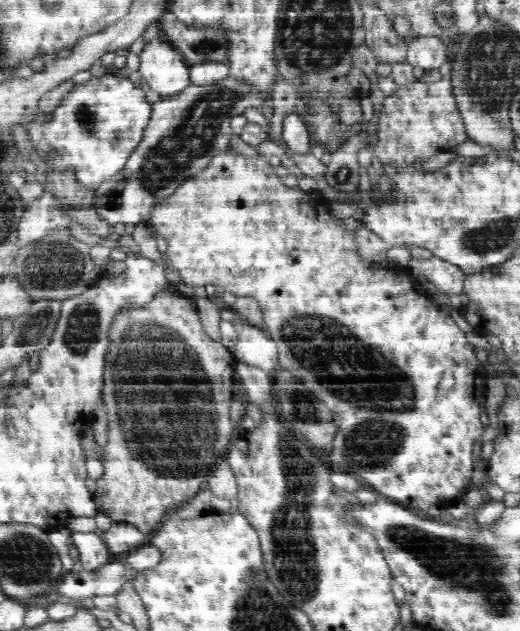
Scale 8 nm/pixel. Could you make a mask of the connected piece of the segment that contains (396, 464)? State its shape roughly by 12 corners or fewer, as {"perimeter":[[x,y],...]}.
{"perimeter":[[230,146],[146,225],[251,296],[326,460],[462,499],[484,368],[408,266]]}

